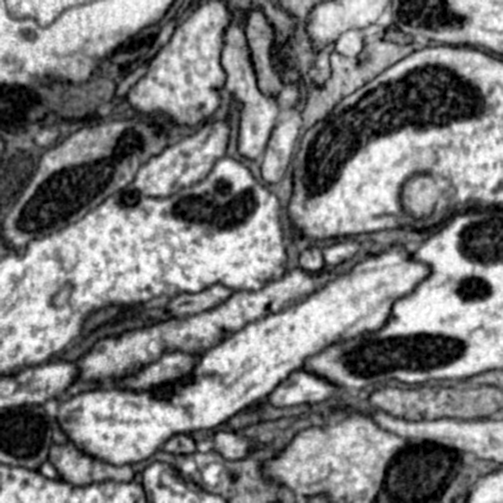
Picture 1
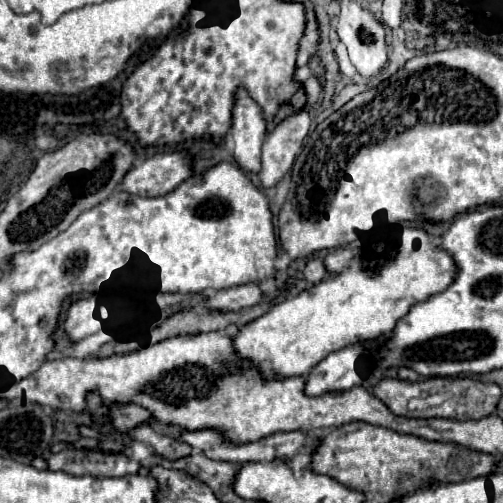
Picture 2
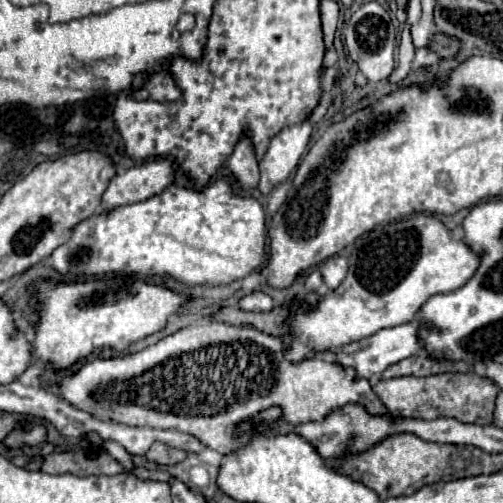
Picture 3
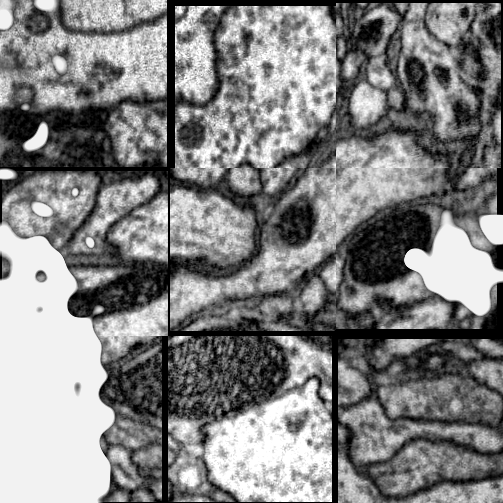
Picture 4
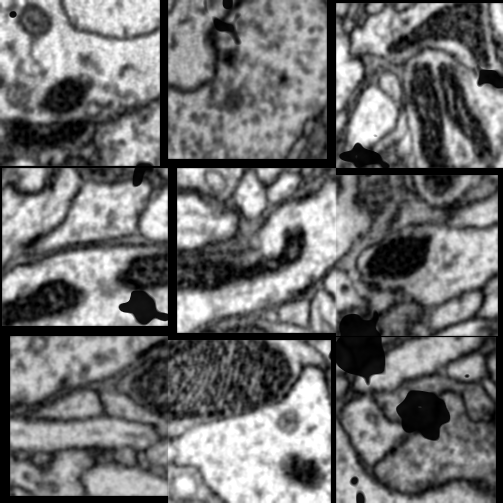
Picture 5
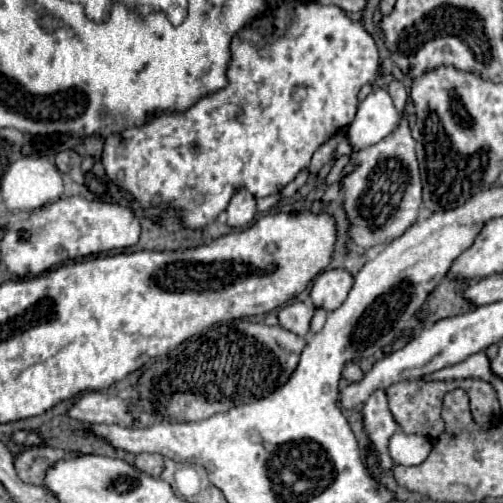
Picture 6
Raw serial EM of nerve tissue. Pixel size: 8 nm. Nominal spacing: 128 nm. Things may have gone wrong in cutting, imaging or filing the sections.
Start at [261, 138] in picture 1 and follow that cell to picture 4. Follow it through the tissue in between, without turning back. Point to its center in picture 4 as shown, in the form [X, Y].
[244, 180]

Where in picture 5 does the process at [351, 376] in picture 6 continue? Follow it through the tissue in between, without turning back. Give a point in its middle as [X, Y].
[327, 320]

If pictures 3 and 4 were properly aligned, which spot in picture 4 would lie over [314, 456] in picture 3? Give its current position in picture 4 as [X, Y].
[310, 454]

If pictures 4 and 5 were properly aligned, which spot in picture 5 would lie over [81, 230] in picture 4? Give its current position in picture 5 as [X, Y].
[80, 217]

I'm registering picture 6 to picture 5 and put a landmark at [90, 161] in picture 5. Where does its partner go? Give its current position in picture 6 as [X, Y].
[98, 163]

